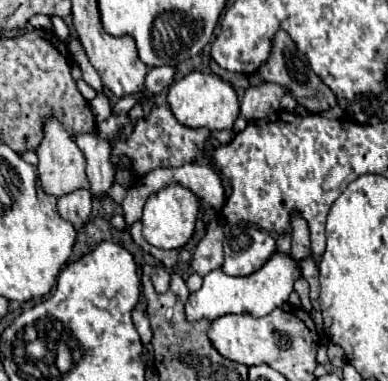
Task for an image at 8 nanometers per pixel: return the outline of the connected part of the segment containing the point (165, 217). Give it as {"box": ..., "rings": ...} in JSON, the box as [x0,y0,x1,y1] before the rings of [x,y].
{"box":[141,183,201,249],"rings":[[[171,183],[167,187],[163,187],[161,191],[153,193],[143,207],[143,217],[141,217],[143,237],[159,249],[179,249],[179,247],[183,247],[195,231],[199,207],[201,207],[201,199],[193,191],[189,191],[187,187],[183,187],[179,183]]]}

